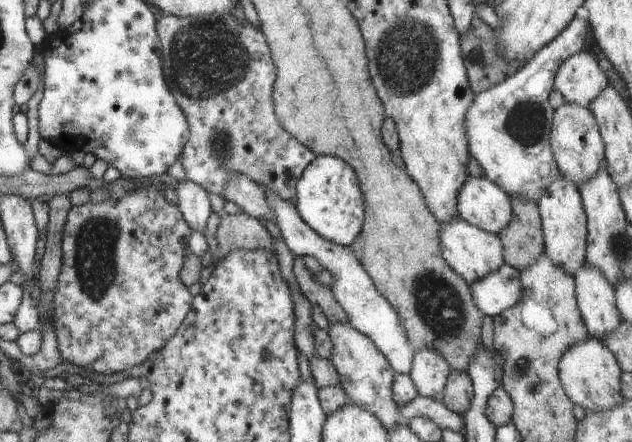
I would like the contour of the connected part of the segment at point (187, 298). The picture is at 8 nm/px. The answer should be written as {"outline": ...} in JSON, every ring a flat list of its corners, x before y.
{"outline":[[153,185,148,187,141,186,138,190,129,191,127,196,119,199,109,197,103,203,88,202,84,205,73,206,69,211,62,234,61,274,57,281,56,293,52,304,54,309,53,319,51,319,63,362,71,363,77,367,84,367,91,372,114,374,129,370,133,366,141,366,153,353,161,351,169,342,169,339,173,338,173,335,175,335,192,307,193,297,180,277,185,259,190,254,188,242,191,234,192,230,185,222,185,219,183,219,179,207,166,201,163,192,159,192]]}

